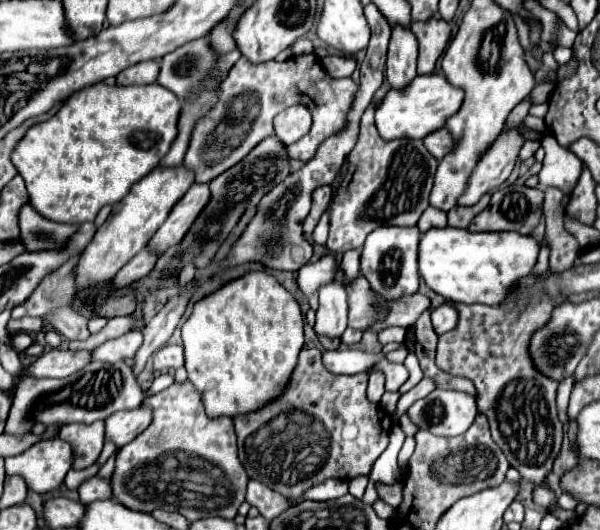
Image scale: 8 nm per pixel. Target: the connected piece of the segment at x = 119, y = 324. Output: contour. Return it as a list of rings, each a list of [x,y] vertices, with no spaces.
[[[134,315],[114,317],[108,320],[107,325],[99,332],[91,334],[87,341],[71,341],[71,351],[91,350],[109,339],[117,338],[127,332],[144,326],[144,320]]]

